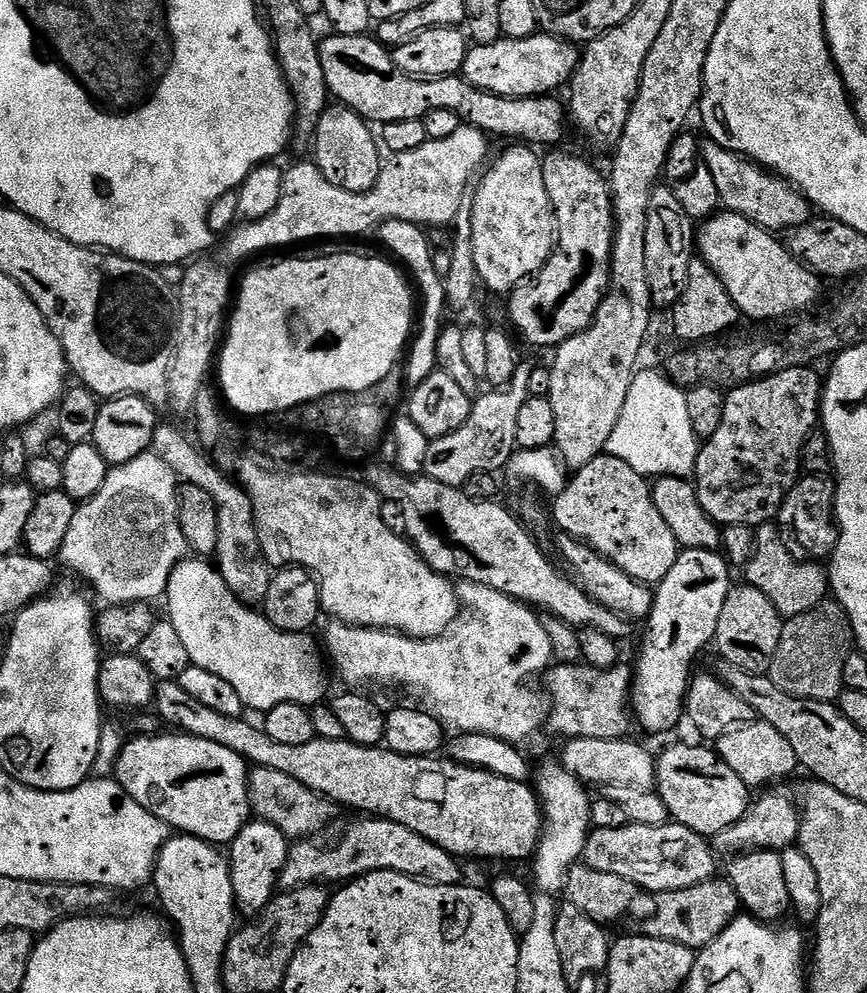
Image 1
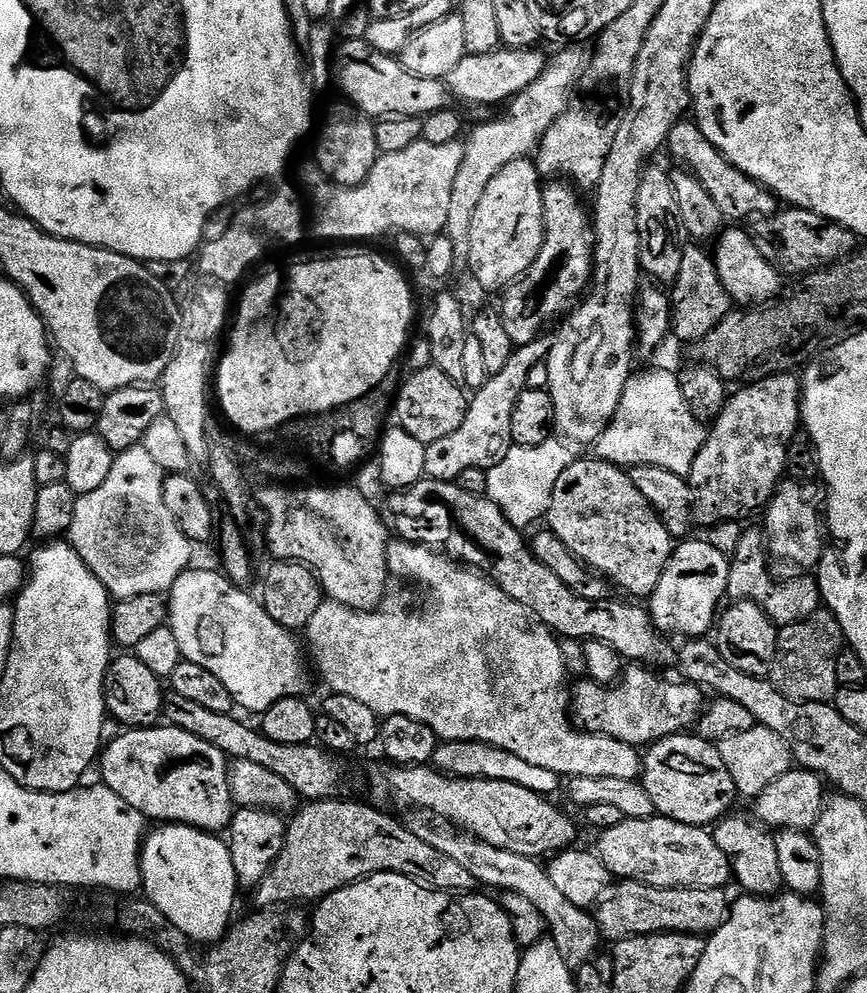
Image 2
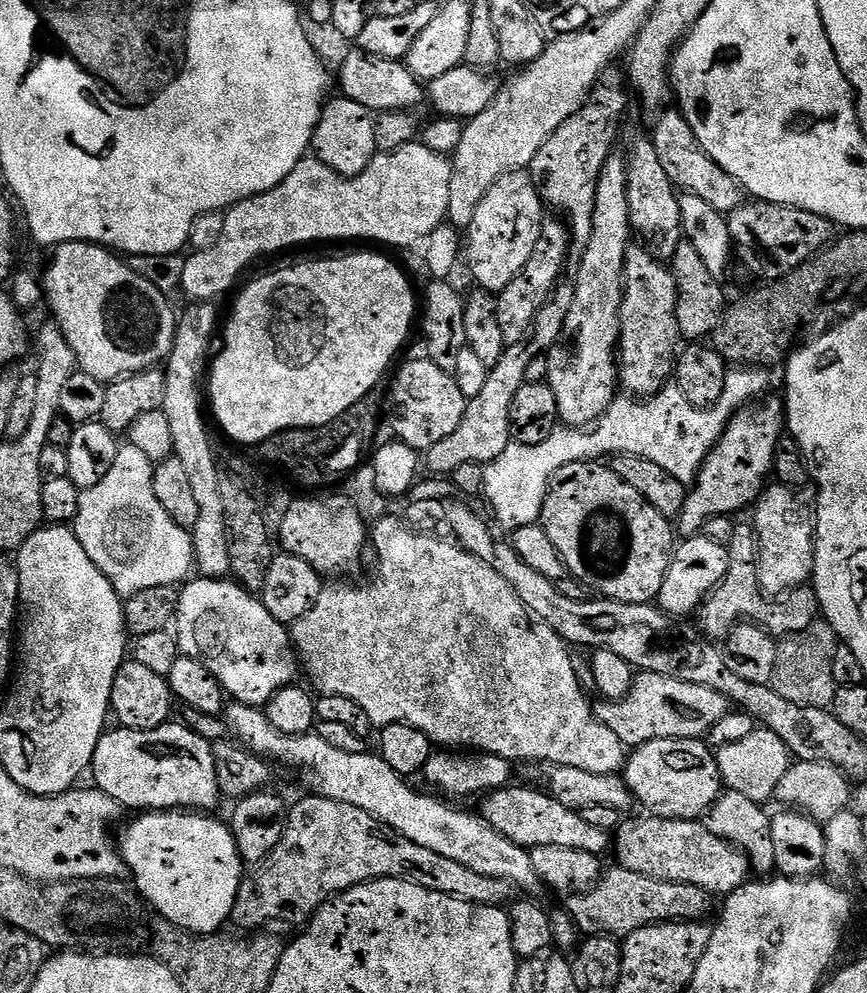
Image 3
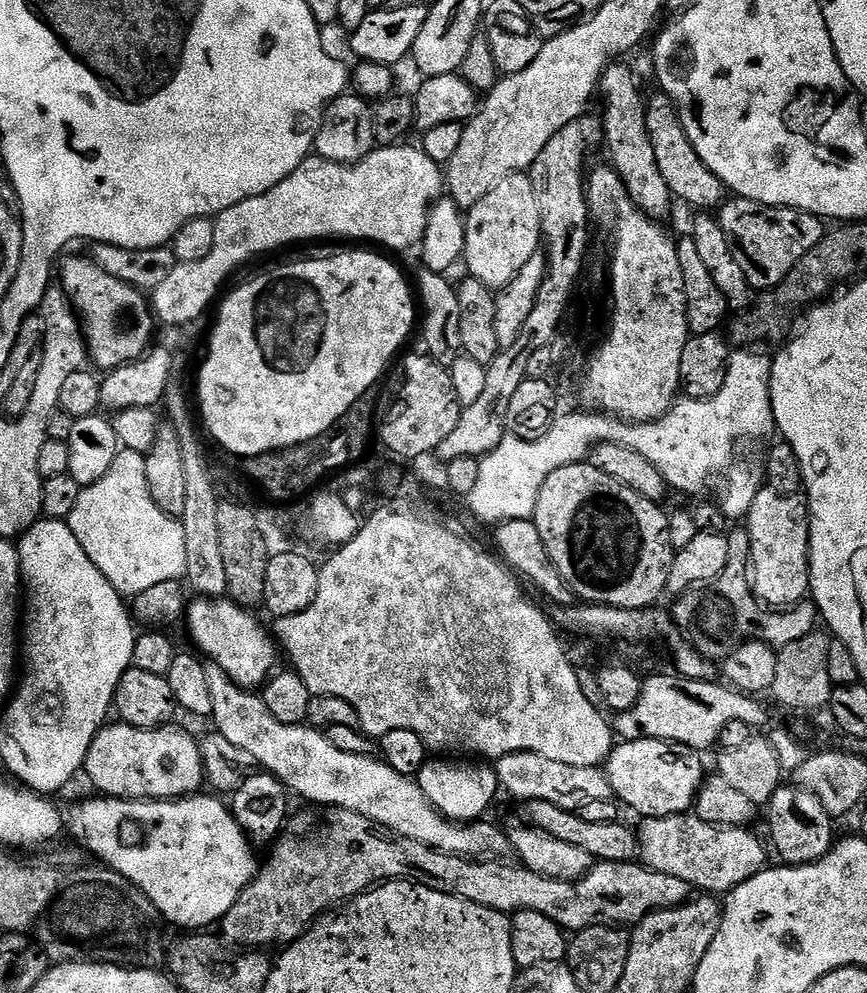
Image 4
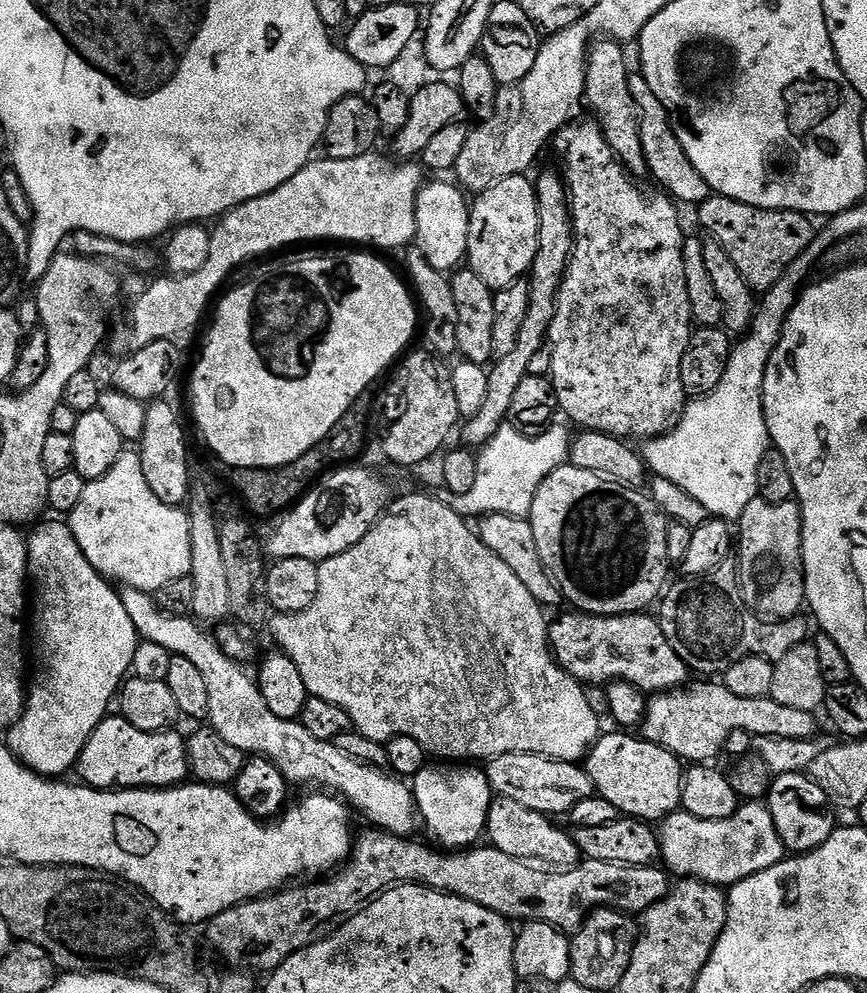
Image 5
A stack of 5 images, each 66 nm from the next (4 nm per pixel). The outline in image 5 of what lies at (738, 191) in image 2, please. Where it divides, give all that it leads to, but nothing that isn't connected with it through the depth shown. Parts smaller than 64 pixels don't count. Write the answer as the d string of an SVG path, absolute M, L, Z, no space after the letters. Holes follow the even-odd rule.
M643 74L629 75L628 81L630 82L630 94L636 103L636 118L638 130L642 136L642 154L646 154L648 176L656 179L661 184L657 185L671 196L673 201L679 202L681 205L699 206L709 197L710 189L702 178L702 174L698 174L698 170L694 170L694 162L690 162L690 158L686 158L686 150L682 150L682 146L672 130L668 111L664 109L658 98L654 98Z

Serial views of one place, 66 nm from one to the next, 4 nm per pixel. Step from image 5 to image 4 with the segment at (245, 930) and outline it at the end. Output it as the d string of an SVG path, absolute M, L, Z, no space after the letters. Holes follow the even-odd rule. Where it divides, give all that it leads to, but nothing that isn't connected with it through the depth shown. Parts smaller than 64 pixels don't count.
M334 808L327 815L328 824L314 829L309 836L284 834L275 841L271 849L272 857L259 865L256 877L246 886L246 890L242 890L242 894L238 894L238 902L234 902L234 906L230 906L228 913L220 919L218 935L225 945L236 950L269 950L275 944L290 945L337 906L343 906L389 880L411 880L413 884L425 884L430 890L466 898L466 902L505 914L536 910L538 914L546 914L546 918L553 920L568 934L586 930L592 924L635 926L651 912L677 908L694 896L692 885L682 882L682 878L655 872L639 862L602 860L593 863L592 869L581 880L551 880L514 862L506 864L510 862L493 862L488 858L469 859L439 852L422 842L400 837L386 826L370 822L370 818L362 818L362 814L354 814L350 810Z

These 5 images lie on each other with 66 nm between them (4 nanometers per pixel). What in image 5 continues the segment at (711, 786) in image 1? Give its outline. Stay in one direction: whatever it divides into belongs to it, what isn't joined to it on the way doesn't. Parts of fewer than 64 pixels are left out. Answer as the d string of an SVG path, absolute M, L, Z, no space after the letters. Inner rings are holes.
M624 730L612 731L616 732L601 735L586 757L593 789L624 818L659 822L677 811L681 807L686 771L680 757L639 735Z

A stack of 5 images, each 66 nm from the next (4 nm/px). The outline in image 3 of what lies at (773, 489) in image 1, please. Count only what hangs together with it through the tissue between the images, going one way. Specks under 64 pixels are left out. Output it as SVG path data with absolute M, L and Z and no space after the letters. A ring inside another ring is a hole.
M764 398L749 407L741 408L704 459L694 487L688 493L688 501L684 503L678 517L678 532L679 535L681 532L681 537L701 535L708 517L735 517L736 512L743 508L751 509L763 496L766 481L773 475L776 466L776 451L786 432L783 399L768 399Z

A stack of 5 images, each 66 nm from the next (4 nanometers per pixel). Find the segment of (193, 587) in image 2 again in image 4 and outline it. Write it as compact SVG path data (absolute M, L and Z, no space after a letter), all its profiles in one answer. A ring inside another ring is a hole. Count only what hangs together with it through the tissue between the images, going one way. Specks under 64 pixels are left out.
M200 598L193 601L186 610L186 623L196 649L205 659L216 664L236 685L249 690L259 689L265 685L275 671L278 646L273 635L258 622L254 614L228 598Z

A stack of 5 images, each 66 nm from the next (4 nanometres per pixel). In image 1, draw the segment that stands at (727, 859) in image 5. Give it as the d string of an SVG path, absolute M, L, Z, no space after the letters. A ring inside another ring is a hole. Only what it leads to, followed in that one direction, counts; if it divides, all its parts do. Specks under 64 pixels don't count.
M675 822L662 826L627 823L617 828L592 828L588 833L582 857L583 863L589 864L594 870L602 870L602 874L618 874L618 878L626 878L636 885L637 889L645 892L686 890L690 886L713 879L717 875L716 859L717 853L705 837Z

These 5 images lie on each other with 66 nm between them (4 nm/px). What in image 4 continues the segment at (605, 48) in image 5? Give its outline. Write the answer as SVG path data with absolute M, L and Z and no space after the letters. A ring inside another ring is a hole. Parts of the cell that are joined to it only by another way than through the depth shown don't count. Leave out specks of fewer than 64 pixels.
M612 62L600 75L598 89L599 99L604 99L604 142L603 147L608 148L612 155L611 167L616 169L620 181L626 186L628 196L632 203L650 217L651 220L663 221L664 215L674 205L674 197L670 186L666 186L658 162L654 155L654 146L650 143L650 134L646 130L645 97L640 97L640 88L636 85L636 76L627 68L624 62Z

